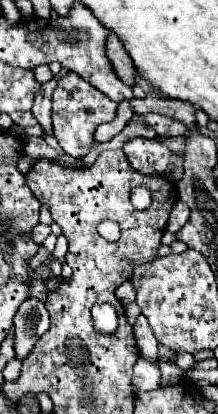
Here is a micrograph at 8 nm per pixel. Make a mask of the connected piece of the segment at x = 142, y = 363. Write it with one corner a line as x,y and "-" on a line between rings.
139,358
137,364
133,366
133,390
135,394
143,394
149,390
155,390
159,386
159,368
151,362
147,362
145,358

